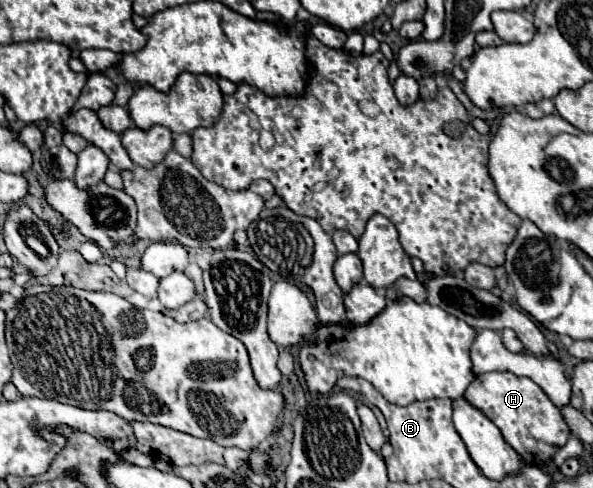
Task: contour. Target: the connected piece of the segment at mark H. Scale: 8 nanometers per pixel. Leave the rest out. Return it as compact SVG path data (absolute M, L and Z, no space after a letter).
M512 373L478 375L466 389L464 399L480 409L502 431L504 441L516 449L526 465L542 465L568 441L570 429L564 423L558 407L528 377L518 377Z

